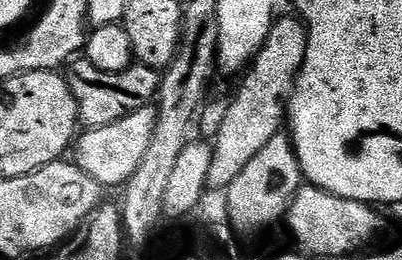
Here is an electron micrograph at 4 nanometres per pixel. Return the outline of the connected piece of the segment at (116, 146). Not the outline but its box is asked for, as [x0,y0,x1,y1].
[73,105,158,187]

